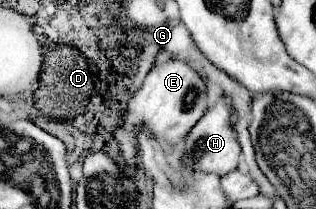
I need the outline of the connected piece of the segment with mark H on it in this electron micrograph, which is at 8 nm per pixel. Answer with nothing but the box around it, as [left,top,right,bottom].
[181,97,241,177]

